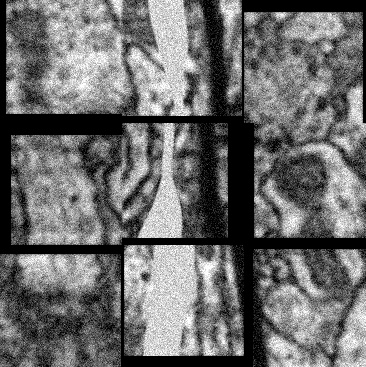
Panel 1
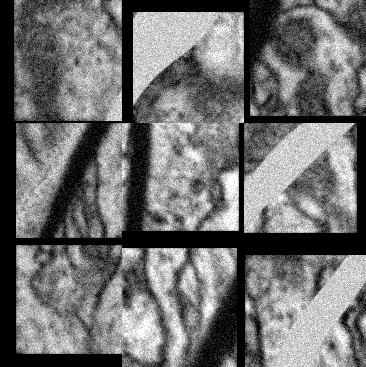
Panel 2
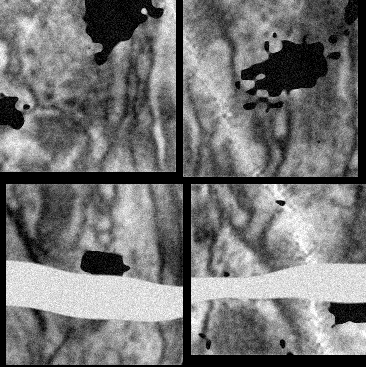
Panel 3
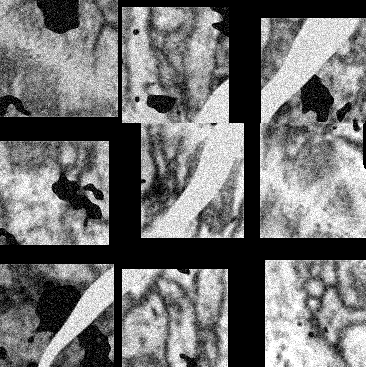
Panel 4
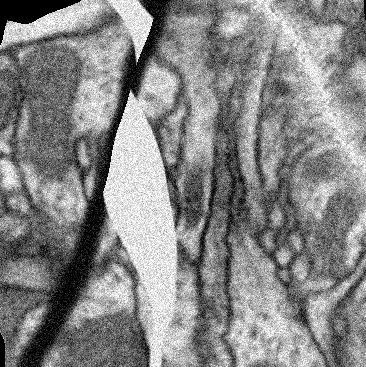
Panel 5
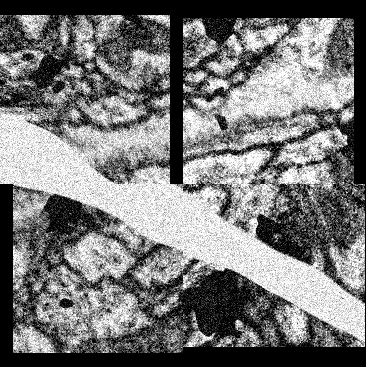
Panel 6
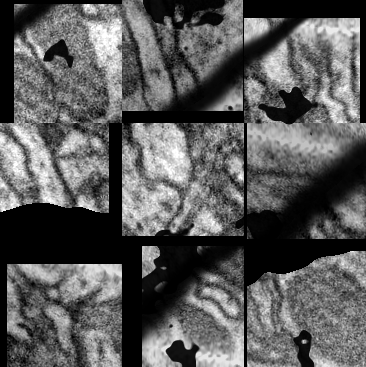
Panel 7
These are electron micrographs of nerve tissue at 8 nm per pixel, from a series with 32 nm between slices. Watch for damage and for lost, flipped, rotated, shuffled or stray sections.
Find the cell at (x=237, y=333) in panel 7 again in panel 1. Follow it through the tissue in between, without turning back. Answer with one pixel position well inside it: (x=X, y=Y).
(x=322, y=198)

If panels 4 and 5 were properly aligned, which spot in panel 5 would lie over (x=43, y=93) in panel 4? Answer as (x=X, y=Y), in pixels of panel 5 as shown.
(x=53, y=118)

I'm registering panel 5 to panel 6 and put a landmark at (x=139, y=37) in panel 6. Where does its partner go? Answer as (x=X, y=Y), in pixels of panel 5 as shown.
(x=347, y=191)

